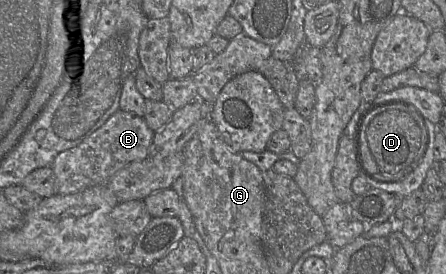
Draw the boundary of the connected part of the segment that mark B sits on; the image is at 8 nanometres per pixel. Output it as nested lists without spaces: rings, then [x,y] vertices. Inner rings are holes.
[[[118,109],[79,145],[56,156],[51,165],[55,176],[55,194],[75,194],[89,187],[107,184],[120,169],[149,157],[154,133],[143,117]]]

